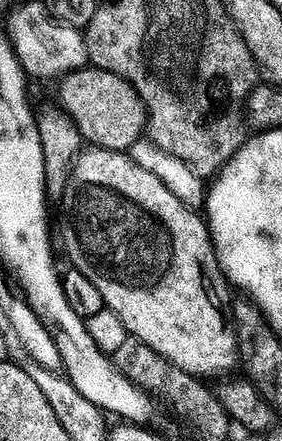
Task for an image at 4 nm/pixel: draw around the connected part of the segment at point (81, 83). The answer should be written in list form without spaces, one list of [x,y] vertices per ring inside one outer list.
[[[87,66],[65,77],[60,87],[60,108],[79,128],[79,134],[87,145],[109,152],[129,153],[133,145],[147,135],[148,117],[144,102],[131,84],[124,82],[124,78]]]

